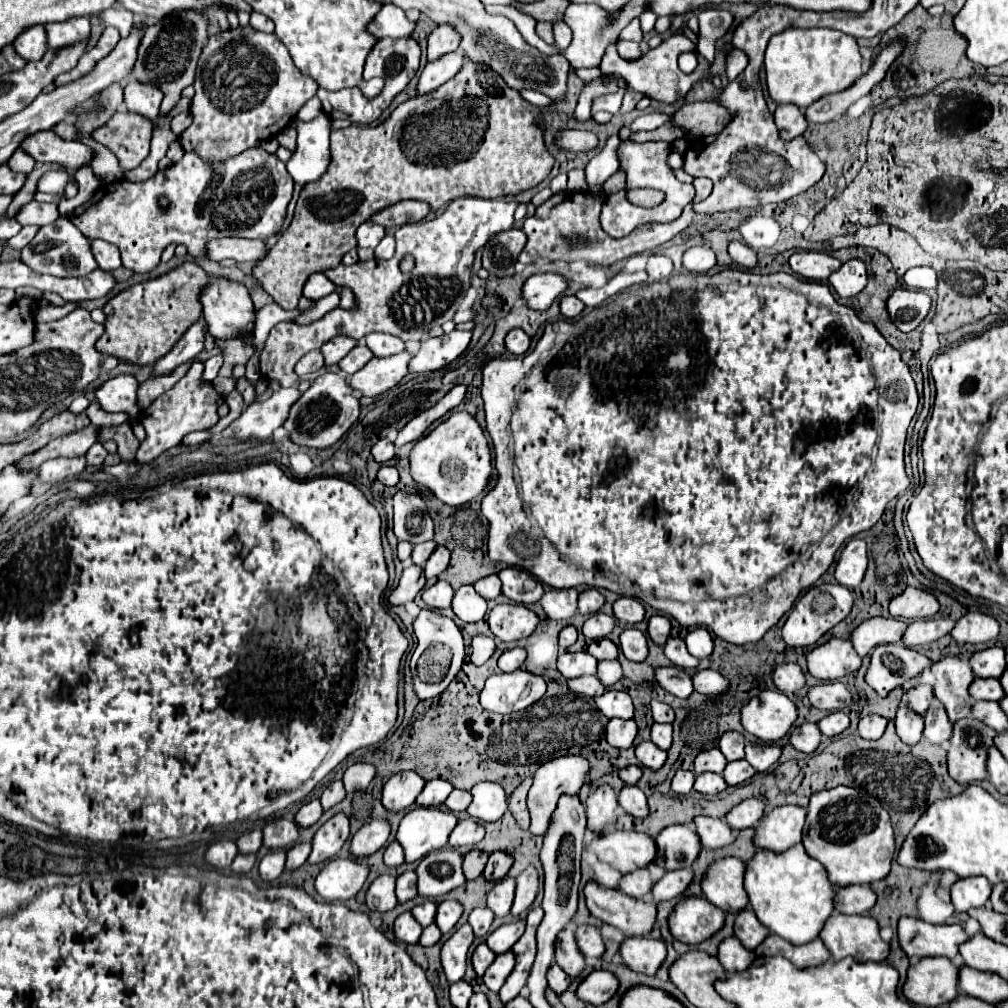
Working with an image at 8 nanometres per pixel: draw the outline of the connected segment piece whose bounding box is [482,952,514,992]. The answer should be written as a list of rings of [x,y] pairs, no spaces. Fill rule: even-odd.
[[[504,952],[504,954],[496,956],[494,964],[492,964],[492,966],[486,970],[486,974],[482,976],[484,984],[488,986],[488,990],[498,992],[500,986],[504,984],[504,980],[510,976],[512,968],[514,968],[514,954],[512,954],[512,952]]]

